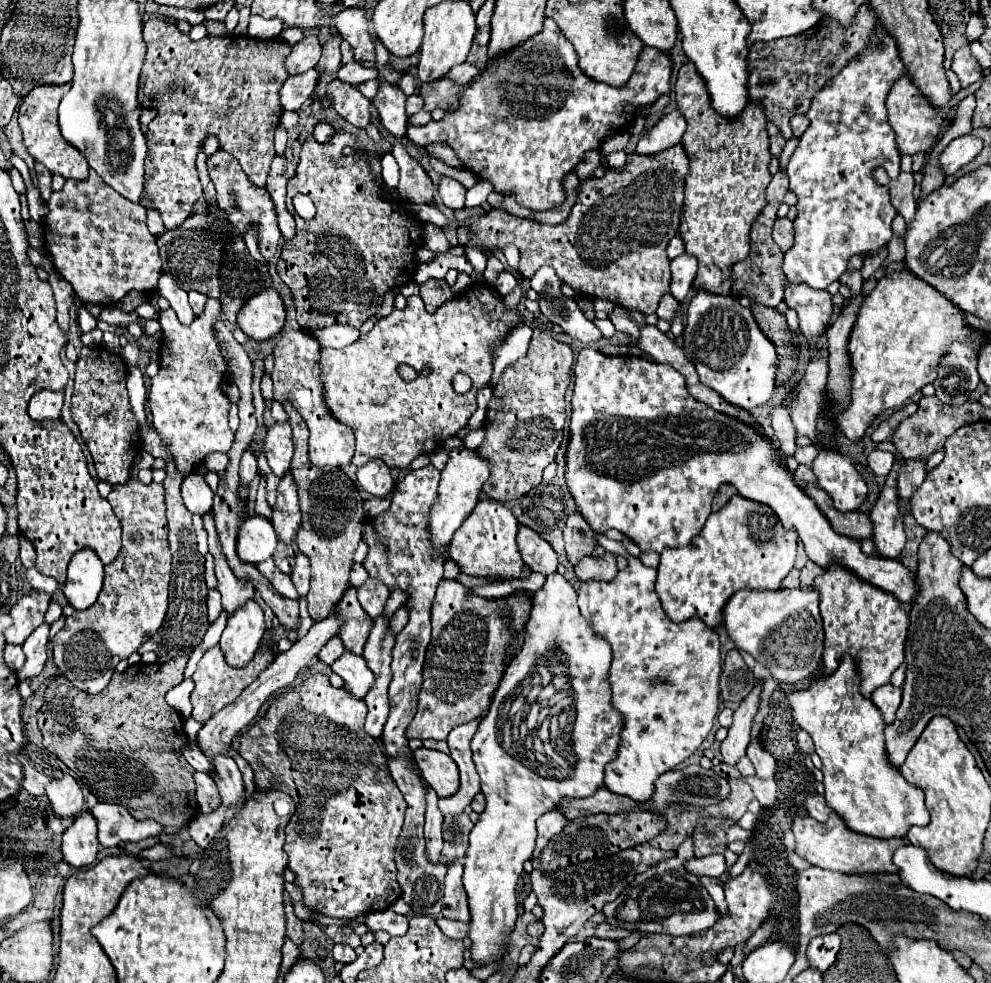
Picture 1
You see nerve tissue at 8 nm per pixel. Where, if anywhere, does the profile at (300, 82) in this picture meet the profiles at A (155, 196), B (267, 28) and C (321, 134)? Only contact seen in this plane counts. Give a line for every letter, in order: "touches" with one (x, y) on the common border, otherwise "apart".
A: touches (278, 93)
B: apart
C: apart

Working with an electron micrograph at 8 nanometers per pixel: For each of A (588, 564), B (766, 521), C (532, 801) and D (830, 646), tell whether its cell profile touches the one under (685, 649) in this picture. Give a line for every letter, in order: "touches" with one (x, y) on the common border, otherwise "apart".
A: touches (600, 580)
B: touches (667, 615)
C: touches (606, 682)
D: apart

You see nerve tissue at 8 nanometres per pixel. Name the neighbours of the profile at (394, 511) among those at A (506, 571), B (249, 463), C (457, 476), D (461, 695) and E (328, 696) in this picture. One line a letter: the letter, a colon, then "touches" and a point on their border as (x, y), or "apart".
A: touches (449, 552)
B: apart
C: touches (429, 516)
D: touches (423, 661)
E: touches (384, 747)

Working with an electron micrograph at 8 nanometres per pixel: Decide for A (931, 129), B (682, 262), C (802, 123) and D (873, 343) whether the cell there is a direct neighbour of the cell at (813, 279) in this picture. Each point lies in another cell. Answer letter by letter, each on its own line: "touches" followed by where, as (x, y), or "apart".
A: touches (887, 114)
B: apart
C: touches (807, 126)
D: apart

